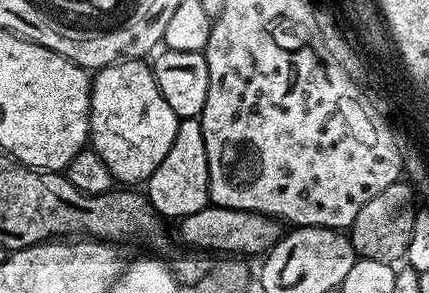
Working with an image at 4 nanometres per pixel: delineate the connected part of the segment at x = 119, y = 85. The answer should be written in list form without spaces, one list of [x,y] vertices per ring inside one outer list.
[[[145,61],[117,62],[93,75],[89,145],[108,166],[115,183],[149,182],[152,172],[160,168],[160,160],[168,156],[172,140],[176,140],[179,121],[178,114],[168,108],[168,100],[162,98],[154,71]]]

